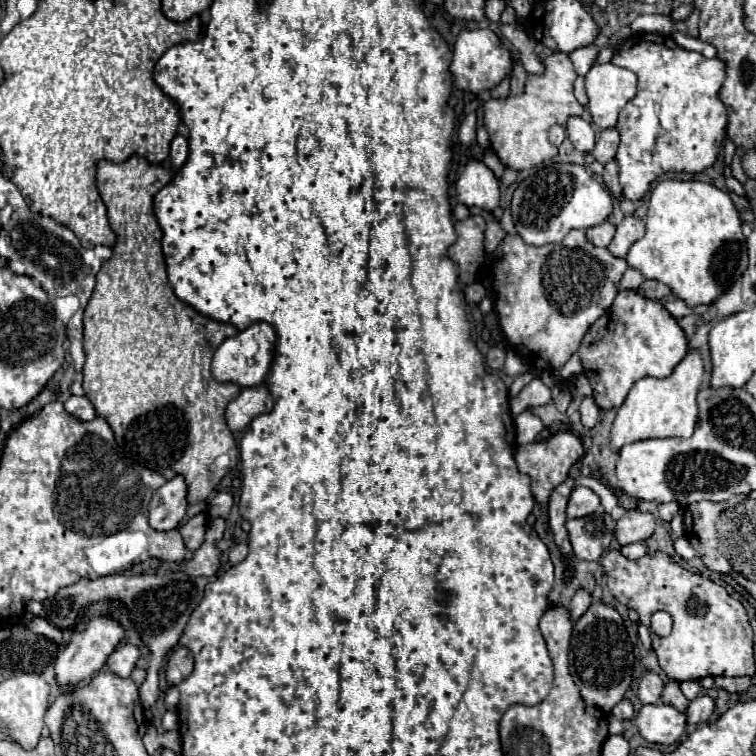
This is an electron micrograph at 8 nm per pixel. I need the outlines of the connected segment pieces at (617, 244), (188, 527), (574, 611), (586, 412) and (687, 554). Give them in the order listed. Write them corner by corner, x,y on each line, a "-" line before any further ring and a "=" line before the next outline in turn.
630,215
630,217
624,217
624,221
618,225
616,229
616,235
608,247
608,251
616,257
624,257
630,249
630,245
638,239
642,239
644,235
644,221
=
198,513
192,519
188,519
184,525
178,527
178,531
184,537
184,543
190,551
196,551
202,543
204,543
204,533
206,533
206,523
208,523
208,515
206,513
=
578,589
574,593
572,601
570,601
570,615
572,615
572,619
574,621
580,619
588,611
590,605
592,605
592,595
588,591
584,591
584,589
=
584,397
582,405
580,405
580,415
582,415
582,425
584,425
586,429
592,429
592,427
598,423
600,409
596,407
596,403
594,403
592,397
=
686,537
676,539
676,541
674,541
674,549
676,549
676,553
678,553
682,559
692,559
692,557
694,557
694,549
692,549
692,545
688,543

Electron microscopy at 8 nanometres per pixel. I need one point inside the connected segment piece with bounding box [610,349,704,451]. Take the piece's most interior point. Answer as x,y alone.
667,407

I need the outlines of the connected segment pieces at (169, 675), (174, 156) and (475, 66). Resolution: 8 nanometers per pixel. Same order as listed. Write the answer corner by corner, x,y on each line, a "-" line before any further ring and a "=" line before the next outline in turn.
178,645
172,651
172,657
166,665
166,681
170,685
178,685
182,679
186,679
194,669
194,655
188,647
=
176,135
172,145
170,145
170,159
172,159
172,165
174,167
182,167
188,159
188,139
182,137
182,135
=
462,31
454,45
454,59
450,63
450,73
456,85
464,91
480,93
498,85
508,73
512,73
512,57
510,51
498,43
498,35
492,31

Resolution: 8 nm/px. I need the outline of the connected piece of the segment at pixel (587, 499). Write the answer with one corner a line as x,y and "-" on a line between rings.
574,487
566,513
568,513
568,519
576,519
576,517
592,515
598,507
600,507
600,499
594,491
590,491
588,487

